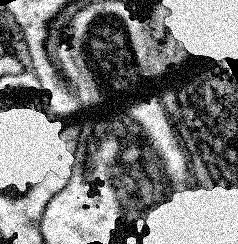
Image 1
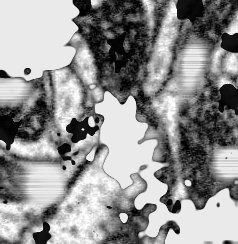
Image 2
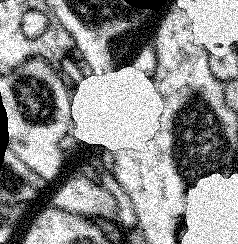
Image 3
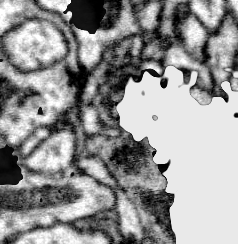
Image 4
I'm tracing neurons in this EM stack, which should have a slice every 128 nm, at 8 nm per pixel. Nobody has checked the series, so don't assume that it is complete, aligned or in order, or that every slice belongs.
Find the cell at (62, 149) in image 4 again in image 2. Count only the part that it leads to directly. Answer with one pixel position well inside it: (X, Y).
(68, 98)

